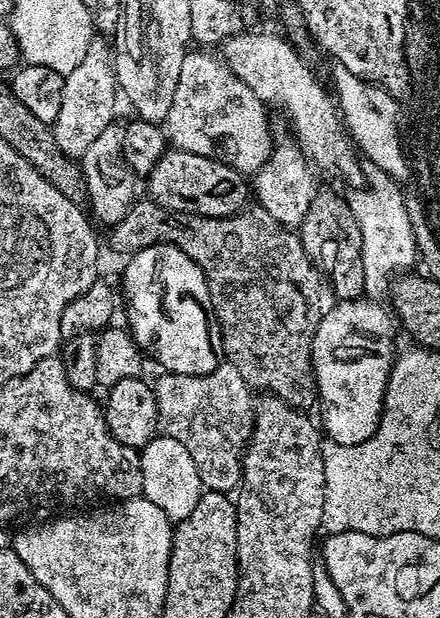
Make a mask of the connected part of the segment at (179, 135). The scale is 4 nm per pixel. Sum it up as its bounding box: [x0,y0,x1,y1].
[163,49,273,177]

